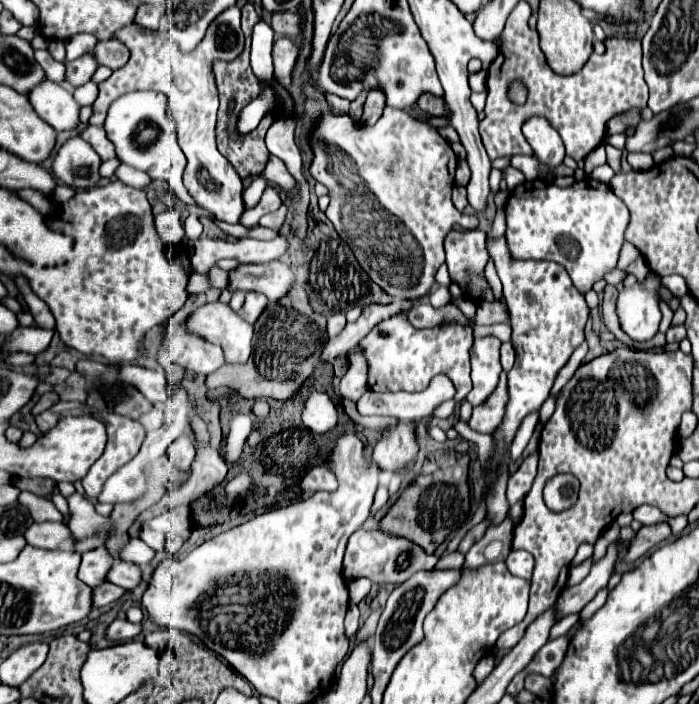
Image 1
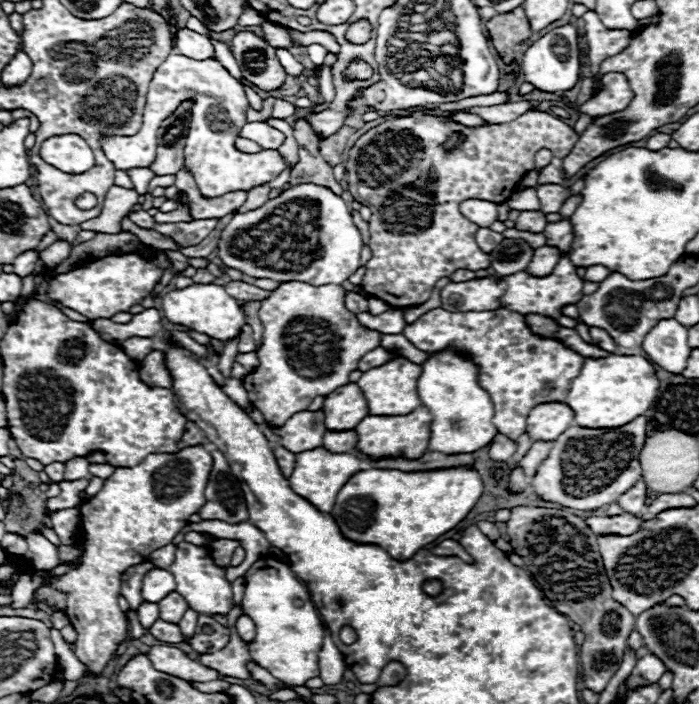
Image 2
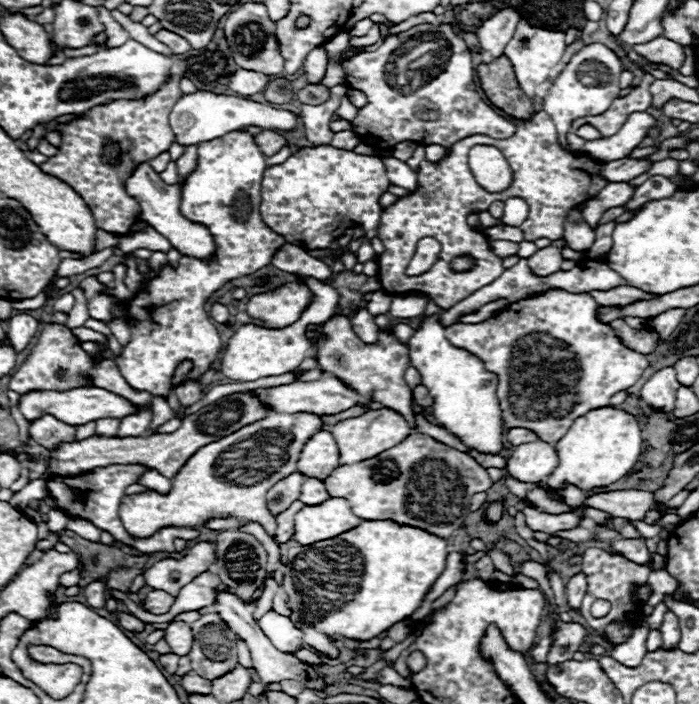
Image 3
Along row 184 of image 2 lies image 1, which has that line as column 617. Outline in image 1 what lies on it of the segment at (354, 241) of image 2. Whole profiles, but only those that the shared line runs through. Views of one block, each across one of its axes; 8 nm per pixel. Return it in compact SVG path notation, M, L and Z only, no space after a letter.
M648 272L642 282L634 282L630 288L620 288L616 300L616 314L620 328L636 342L650 340L660 326L660 290L662 282L658 274Z

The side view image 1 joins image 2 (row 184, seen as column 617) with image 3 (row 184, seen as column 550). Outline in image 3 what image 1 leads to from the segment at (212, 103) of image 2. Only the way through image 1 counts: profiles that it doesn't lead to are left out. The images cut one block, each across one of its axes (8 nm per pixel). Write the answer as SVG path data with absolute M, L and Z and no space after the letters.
M234 130L212 142L198 144L196 170L182 184L180 212L188 220L208 226L218 244L218 254L210 264L182 256L178 270L166 266L160 278L142 288L126 304L128 314L136 316L140 324L130 330L132 342L124 348L122 356L116 356L114 360L118 368L122 368L122 376L126 376L134 388L166 396L170 378L180 360L190 358L194 362L194 372L190 376L202 376L216 360L222 340L210 322L204 304L226 280L252 274L266 266L286 242L272 228L266 228L260 214L260 180L266 168L266 156L250 132Z

